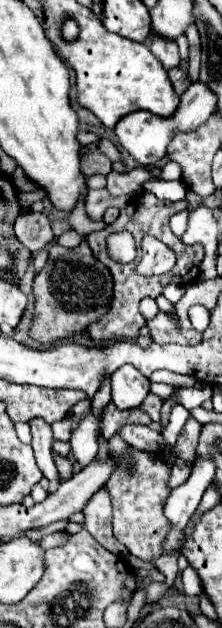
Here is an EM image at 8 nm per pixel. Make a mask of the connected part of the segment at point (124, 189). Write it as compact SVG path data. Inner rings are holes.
M136 167L132 169L130 173L118 173L118 171L110 171L106 175L108 179L108 193L112 195L136 195L138 191L142 191L142 183L148 181L150 173L148 169L142 169L142 167Z

